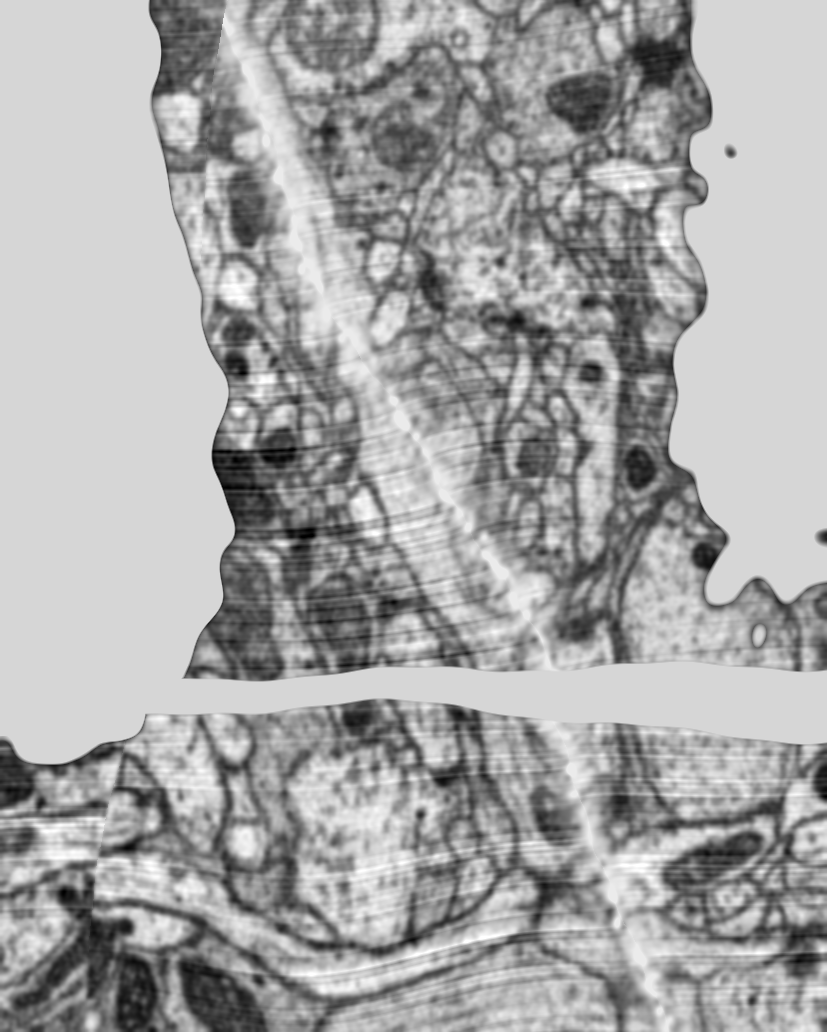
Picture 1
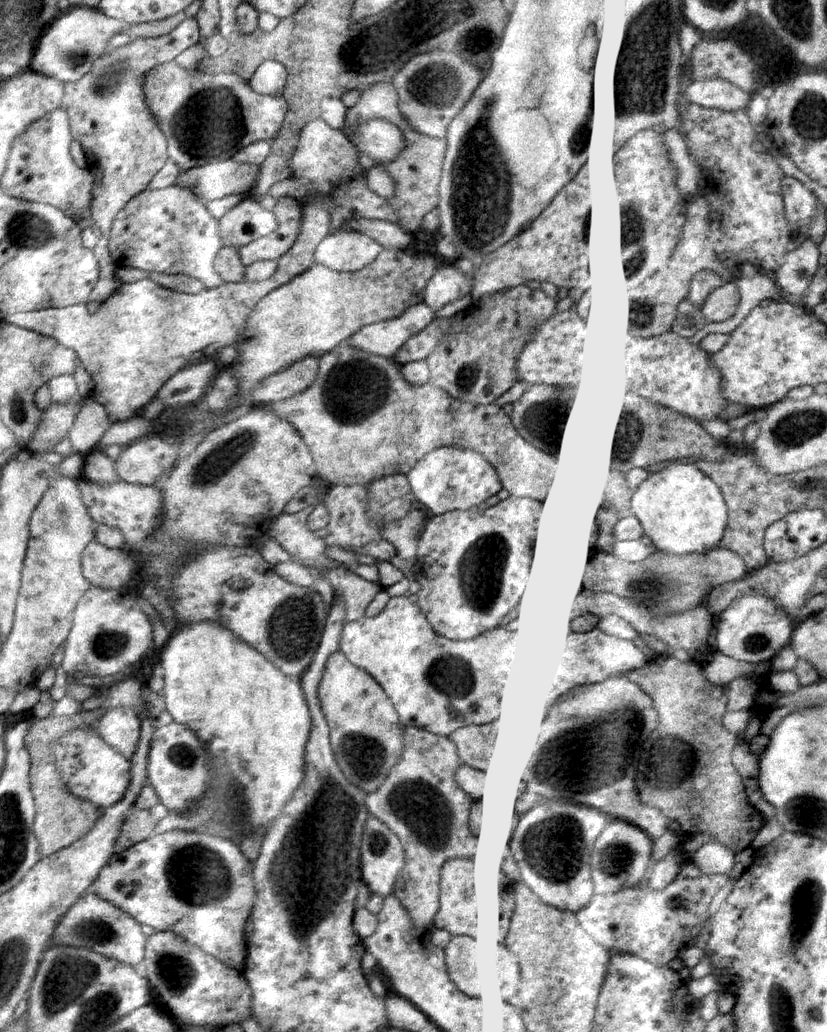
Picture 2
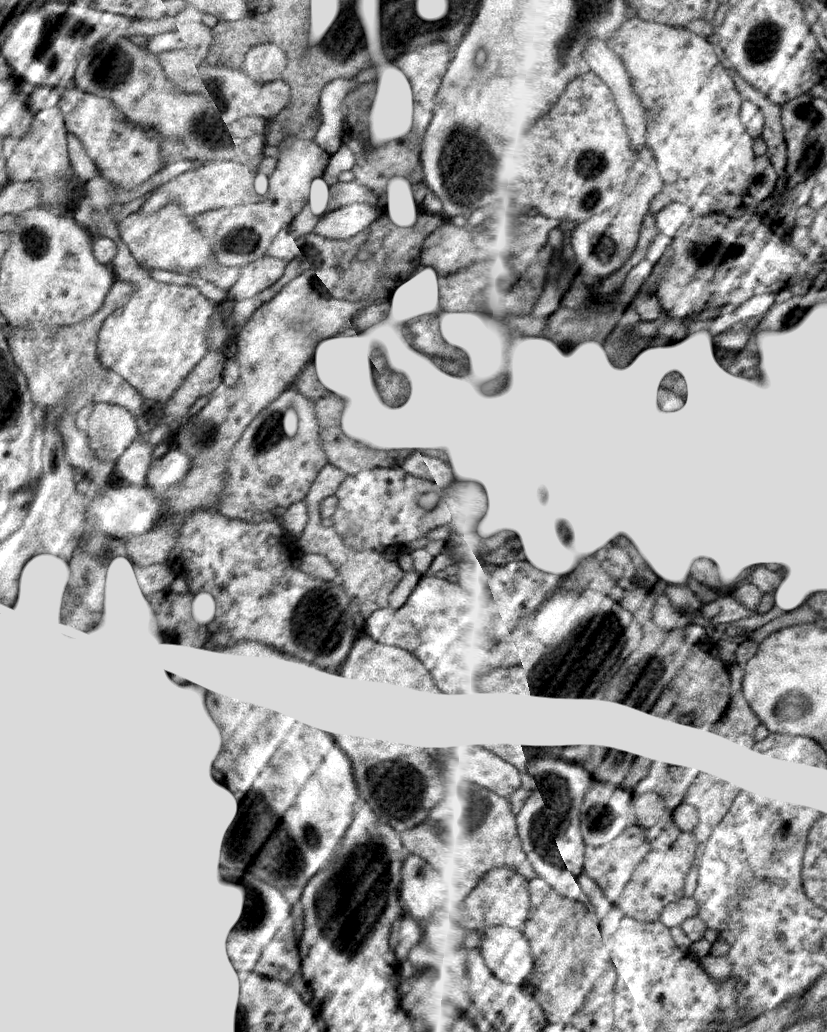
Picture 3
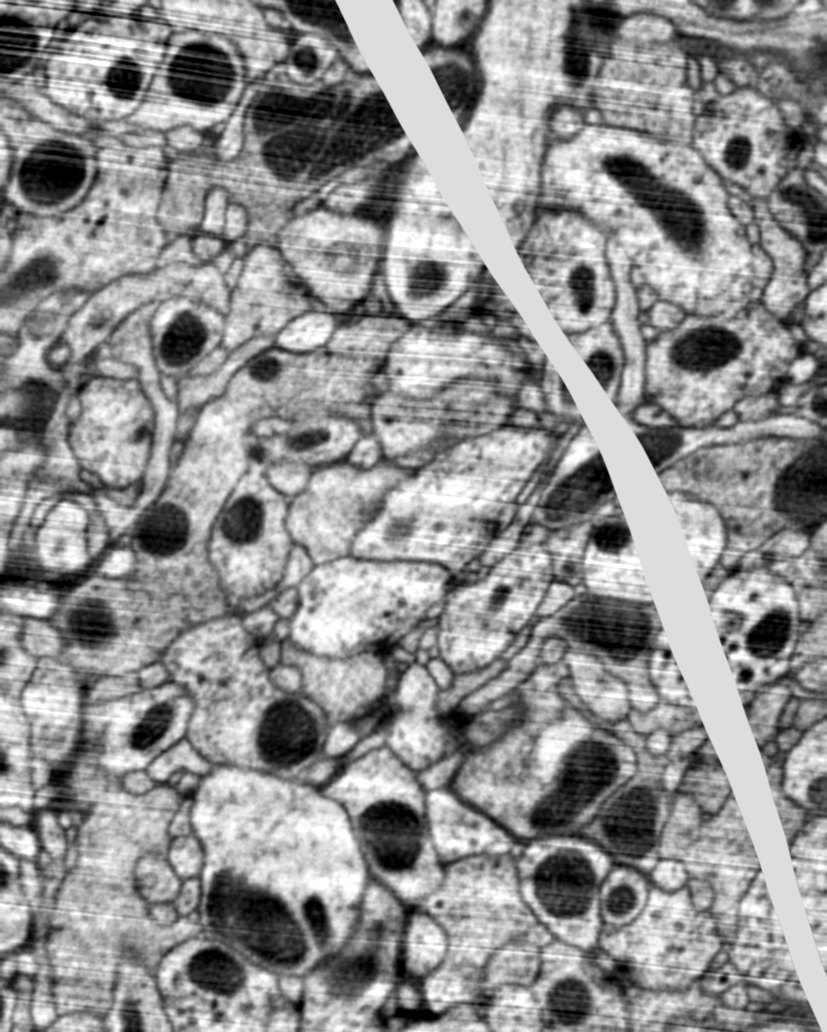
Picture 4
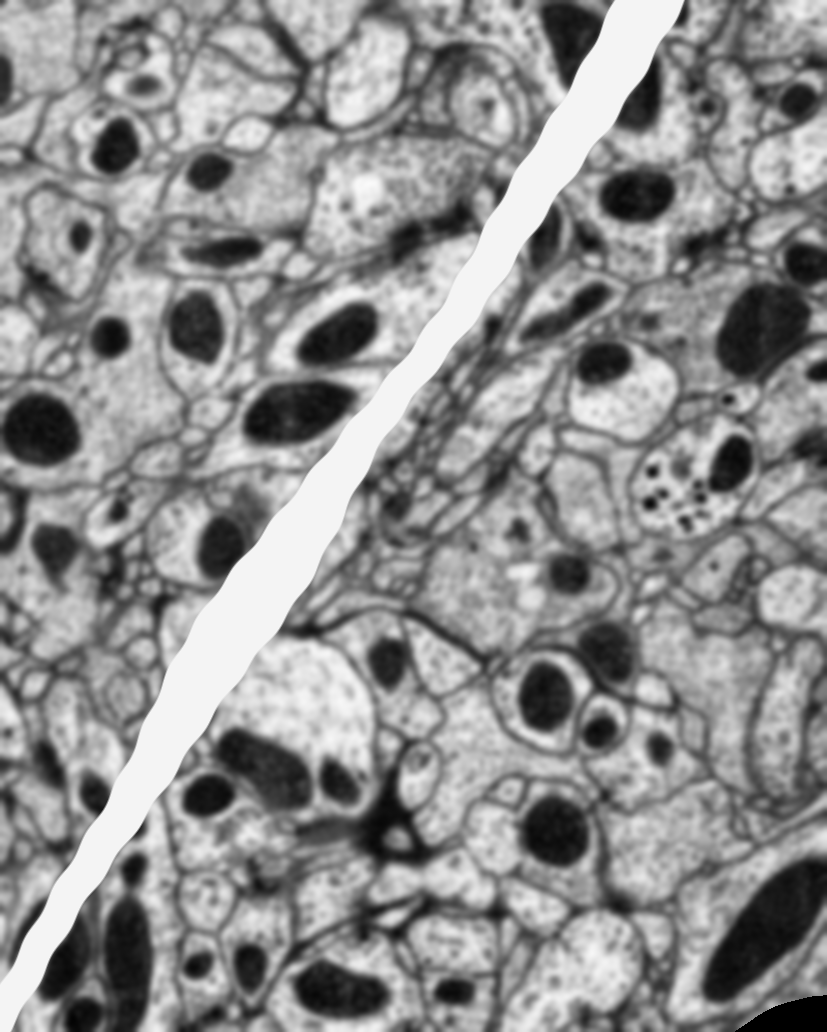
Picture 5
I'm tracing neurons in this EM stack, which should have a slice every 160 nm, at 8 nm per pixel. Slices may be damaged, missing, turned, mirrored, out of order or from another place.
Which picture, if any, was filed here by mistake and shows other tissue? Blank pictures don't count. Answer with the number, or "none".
1

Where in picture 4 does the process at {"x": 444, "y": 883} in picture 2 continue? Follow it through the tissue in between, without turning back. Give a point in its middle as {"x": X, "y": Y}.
{"x": 516, "y": 965}

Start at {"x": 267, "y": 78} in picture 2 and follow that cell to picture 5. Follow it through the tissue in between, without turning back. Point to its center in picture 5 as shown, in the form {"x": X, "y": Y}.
{"x": 151, "y": 88}

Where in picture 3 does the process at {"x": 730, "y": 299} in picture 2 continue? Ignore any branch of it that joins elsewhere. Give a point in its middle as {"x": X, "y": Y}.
{"x": 675, "y": 220}

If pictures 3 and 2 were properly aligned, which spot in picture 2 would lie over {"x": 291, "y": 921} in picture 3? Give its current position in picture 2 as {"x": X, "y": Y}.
{"x": 240, "y": 897}

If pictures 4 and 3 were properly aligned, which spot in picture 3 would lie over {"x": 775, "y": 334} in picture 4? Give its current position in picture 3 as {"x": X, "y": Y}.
{"x": 766, "y": 245}

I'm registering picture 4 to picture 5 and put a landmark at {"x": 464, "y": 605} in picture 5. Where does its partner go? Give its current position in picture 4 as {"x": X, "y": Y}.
{"x": 477, "y": 784}

